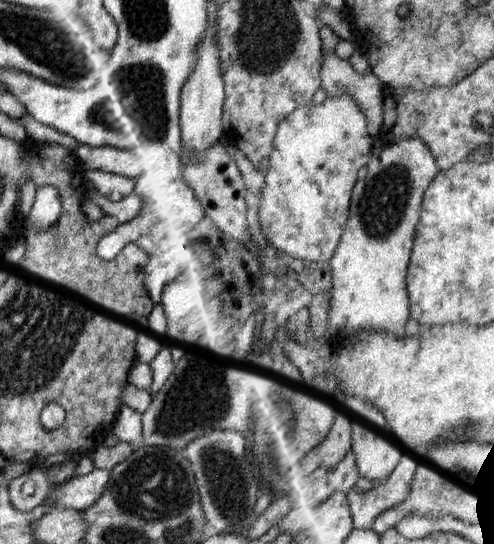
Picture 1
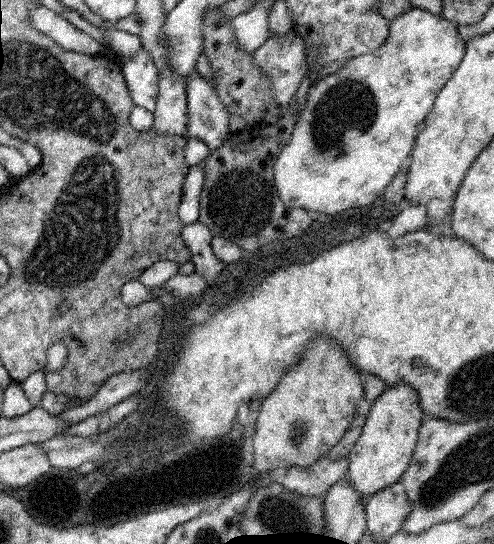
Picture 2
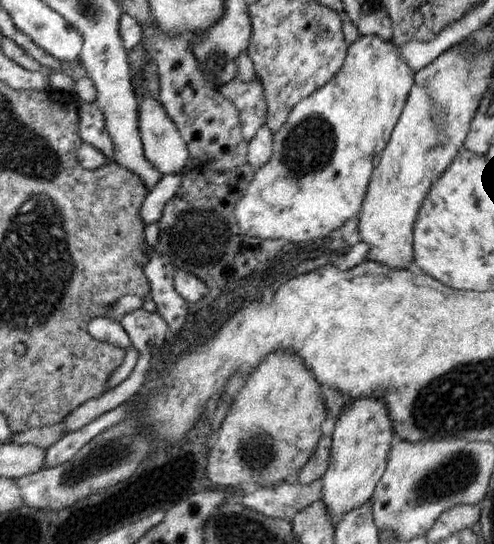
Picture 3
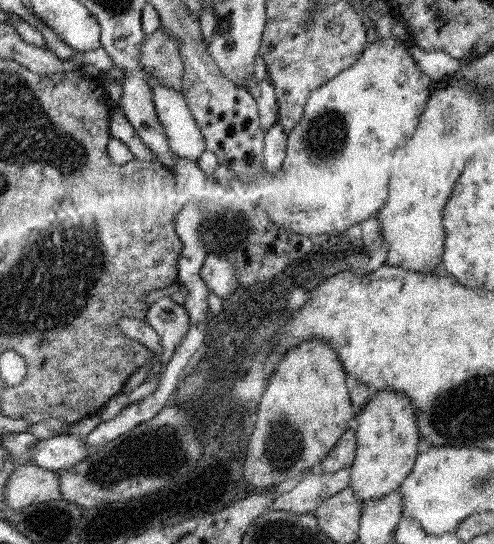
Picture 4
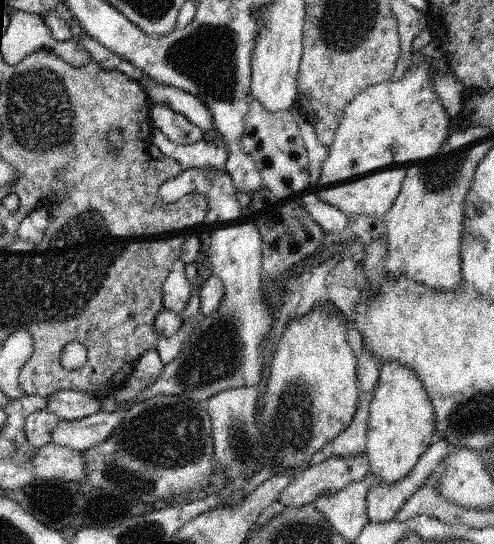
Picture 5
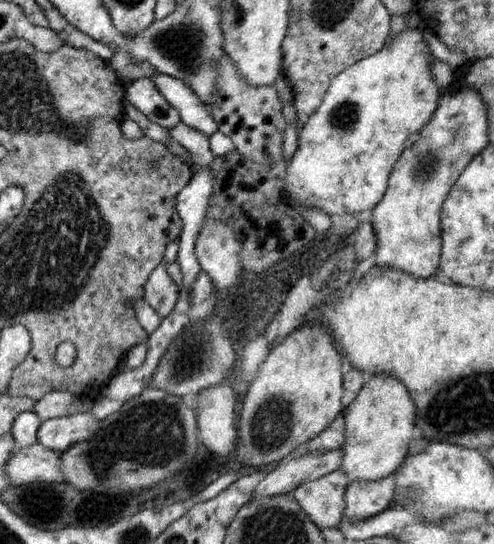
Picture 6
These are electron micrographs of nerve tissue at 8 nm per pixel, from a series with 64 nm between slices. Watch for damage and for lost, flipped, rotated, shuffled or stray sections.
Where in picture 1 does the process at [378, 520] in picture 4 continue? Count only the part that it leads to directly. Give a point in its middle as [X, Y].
[365, 507]

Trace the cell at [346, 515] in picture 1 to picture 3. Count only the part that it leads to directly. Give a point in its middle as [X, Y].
[316, 531]

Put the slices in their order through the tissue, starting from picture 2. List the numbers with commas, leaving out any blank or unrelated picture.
2, 3, 4, 6, 5, 1

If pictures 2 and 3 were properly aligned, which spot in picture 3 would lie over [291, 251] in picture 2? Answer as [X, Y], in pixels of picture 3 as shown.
[250, 282]

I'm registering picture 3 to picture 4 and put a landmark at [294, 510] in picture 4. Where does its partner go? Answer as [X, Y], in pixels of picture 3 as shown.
[269, 510]

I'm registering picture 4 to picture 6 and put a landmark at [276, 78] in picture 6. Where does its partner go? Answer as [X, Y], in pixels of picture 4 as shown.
[256, 91]

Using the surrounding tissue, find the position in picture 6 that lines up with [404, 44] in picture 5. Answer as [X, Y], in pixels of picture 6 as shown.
[388, 21]

